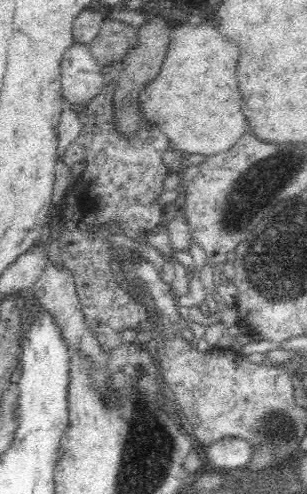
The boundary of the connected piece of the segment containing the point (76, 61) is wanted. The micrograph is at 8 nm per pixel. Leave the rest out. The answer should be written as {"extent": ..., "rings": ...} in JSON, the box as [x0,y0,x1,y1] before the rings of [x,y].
{"extent":[60,43,104,110],"rings":[[[74,43],[63,56],[60,65],[62,96],[77,110],[104,87],[101,66],[91,55],[87,44]]]}

